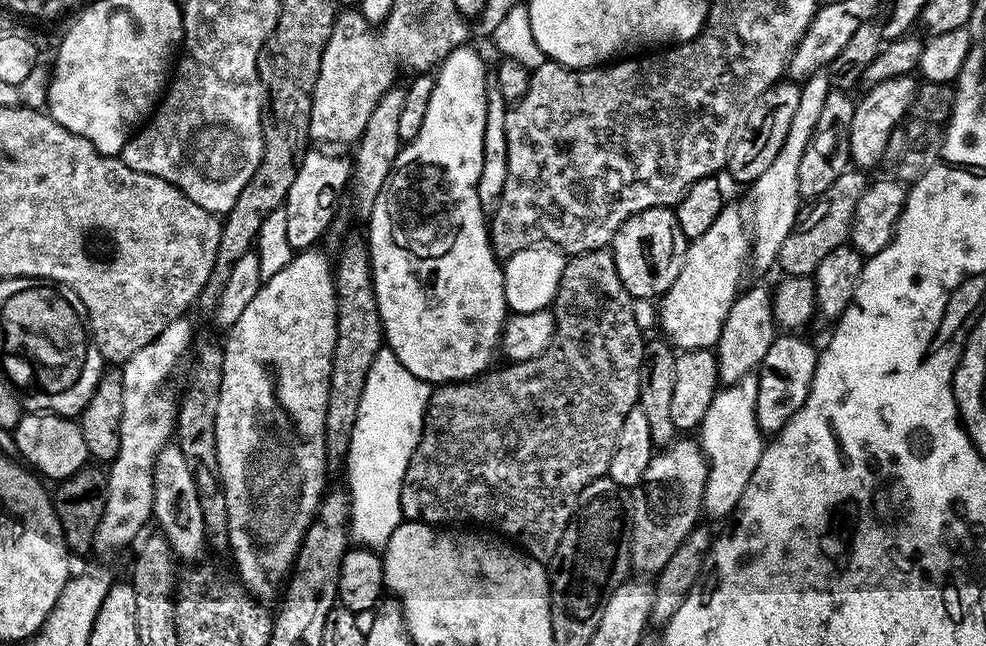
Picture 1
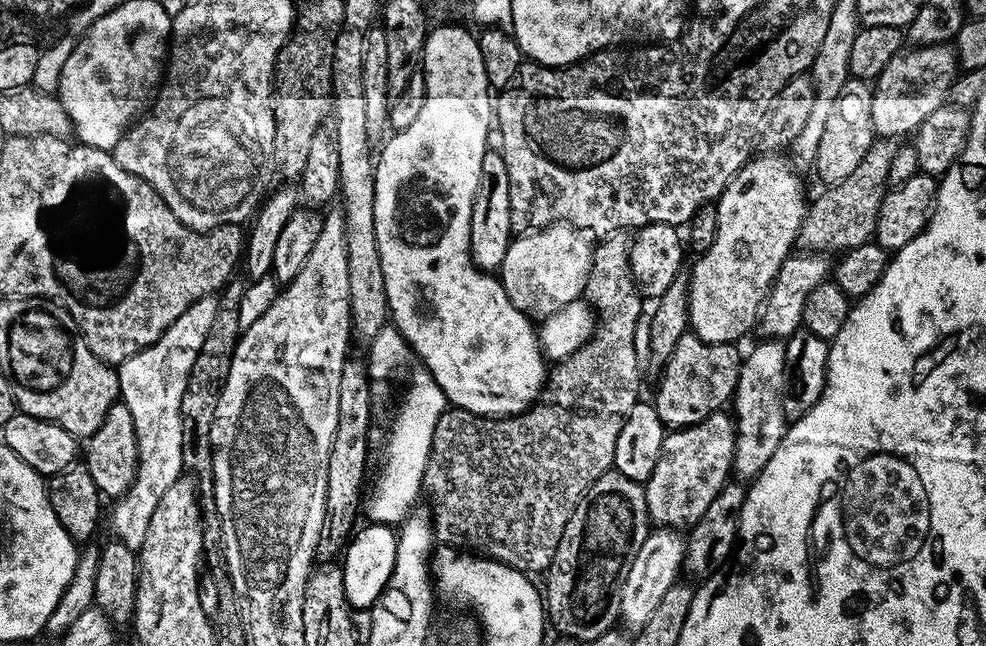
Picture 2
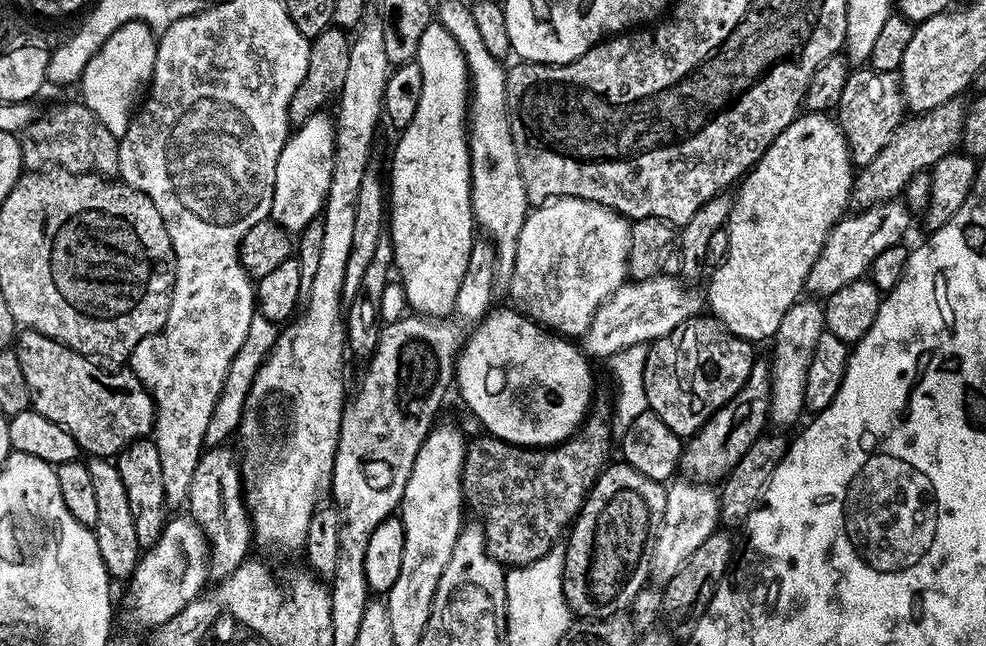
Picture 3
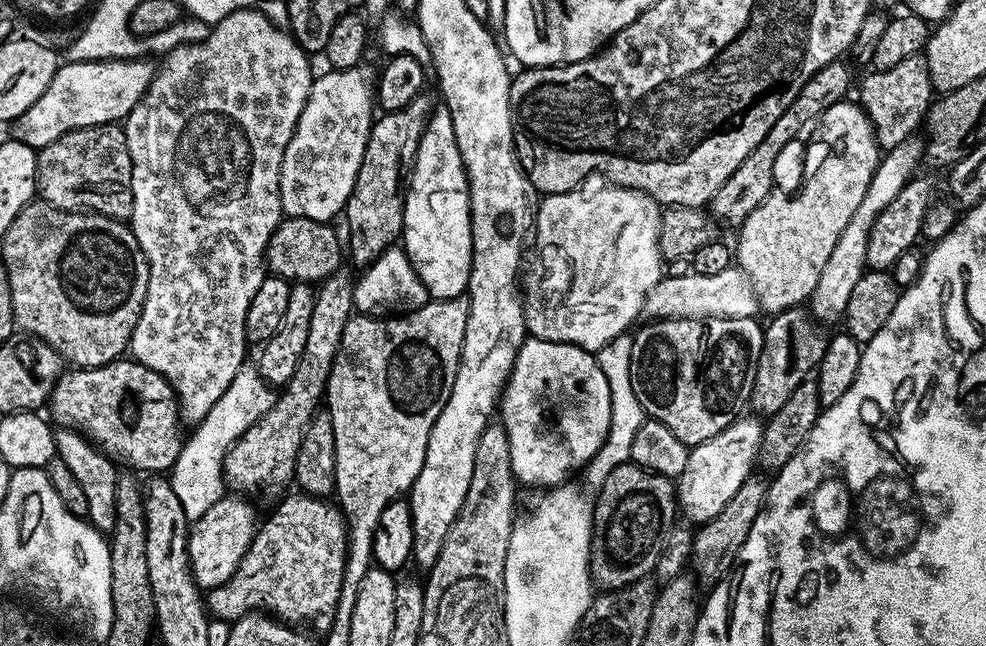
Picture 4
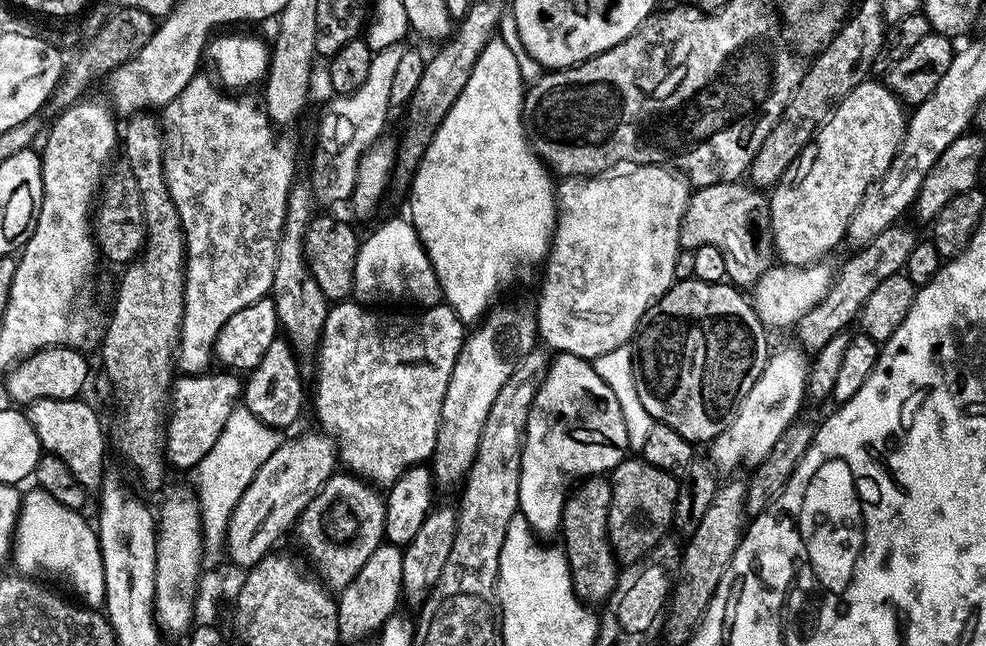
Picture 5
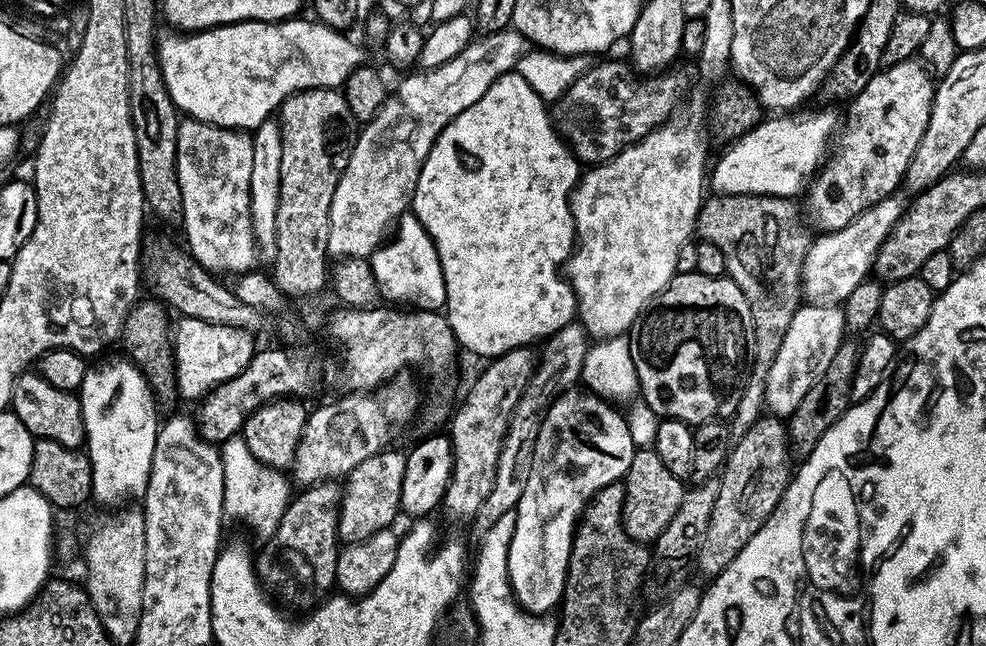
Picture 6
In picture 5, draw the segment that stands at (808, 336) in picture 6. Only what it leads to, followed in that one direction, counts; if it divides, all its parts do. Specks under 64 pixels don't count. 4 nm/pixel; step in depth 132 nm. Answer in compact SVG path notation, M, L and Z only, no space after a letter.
M780 348L769 355L766 366L742 402L735 418L728 423L722 434L710 442L710 459L717 469L736 468L739 464L755 466L770 454L774 442L782 438L782 430L801 415L800 403L805 403L808 386L809 357L803 348Z

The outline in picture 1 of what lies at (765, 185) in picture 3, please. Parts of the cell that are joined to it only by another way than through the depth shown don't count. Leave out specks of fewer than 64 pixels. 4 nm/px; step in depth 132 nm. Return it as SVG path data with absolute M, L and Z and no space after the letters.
M725 206L714 226L689 243L682 270L674 278L674 286L658 300L658 328L669 344L677 350L689 352L695 348L715 349L722 332L722 322L730 314L730 306L741 291L740 275L750 256L750 232L746 220L732 206Z

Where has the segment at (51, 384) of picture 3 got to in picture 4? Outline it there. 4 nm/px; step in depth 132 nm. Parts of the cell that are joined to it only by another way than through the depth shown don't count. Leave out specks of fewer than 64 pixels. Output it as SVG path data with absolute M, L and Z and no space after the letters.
M121 358L113 360L111 364L103 364L101 368L73 367L61 372L52 388L51 408L51 419L57 425L84 433L104 455L112 457L113 461L121 465L124 463L124 466L137 473L167 473L180 453L182 421L180 405L176 403L176 391L171 388L166 378L162 378L162 374L150 370L145 364L139 364L137 360Z

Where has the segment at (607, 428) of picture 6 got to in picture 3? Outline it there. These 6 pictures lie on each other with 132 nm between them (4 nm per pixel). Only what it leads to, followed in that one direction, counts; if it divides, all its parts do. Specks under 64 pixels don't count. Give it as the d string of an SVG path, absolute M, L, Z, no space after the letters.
M512 306L489 311L486 317L475 325L467 333L466 339L460 349L460 355L456 358L456 370L454 373L454 384L458 389L460 387L460 396L466 403L472 407L474 415L480 419L480 424L485 433L489 436L497 436L500 440L505 440L508 444L519 444L522 448L545 448L553 447L564 443L565 440L571 440L576 435L578 429L583 425L590 412L592 400L592 372L588 369L590 365L589 357L585 356L579 347L576 348L571 339L565 338L543 326L537 321L529 320L527 316L516 311Z

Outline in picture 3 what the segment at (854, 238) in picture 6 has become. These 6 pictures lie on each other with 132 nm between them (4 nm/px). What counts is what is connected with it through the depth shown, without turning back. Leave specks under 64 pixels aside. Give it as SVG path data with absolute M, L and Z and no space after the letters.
M661 274L649 280L633 279L623 284L609 300L602 302L590 326L584 331L584 355L593 361L607 361L614 354L626 350L626 346L651 345L652 341L670 334L670 330L681 328L691 316L701 315L701 293L699 296L695 287L681 282L675 275L672 276Z

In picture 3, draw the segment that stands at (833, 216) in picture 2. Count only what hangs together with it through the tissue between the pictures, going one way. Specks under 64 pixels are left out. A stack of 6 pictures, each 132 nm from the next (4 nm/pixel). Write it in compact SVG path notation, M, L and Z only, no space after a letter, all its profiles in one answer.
M957 98L942 102L942 106L934 106L934 110L909 115L894 130L890 142L882 146L881 152L855 173L851 203L863 210L895 200L903 193L910 178L914 178L914 174L929 171L939 160L957 151L960 148L968 106L967 99Z

